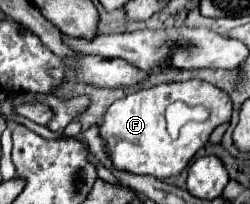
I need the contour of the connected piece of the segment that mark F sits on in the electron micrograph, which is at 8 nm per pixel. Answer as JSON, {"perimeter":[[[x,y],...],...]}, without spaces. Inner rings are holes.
{"perimeter":[[[186,80],[186,82],[164,82],[152,88],[142,88],[134,94],[128,94],[122,100],[116,100],[104,114],[104,122],[100,124],[100,134],[106,140],[112,164],[118,170],[128,170],[132,174],[148,174],[154,178],[168,178],[180,174],[188,162],[194,158],[194,154],[201,149],[212,130],[218,126],[218,120],[206,120],[206,122],[190,122],[181,129],[176,140],[170,138],[166,130],[166,108],[182,100],[186,104],[202,104],[204,108],[212,110],[214,100],[218,98],[218,88],[204,80]]]}

